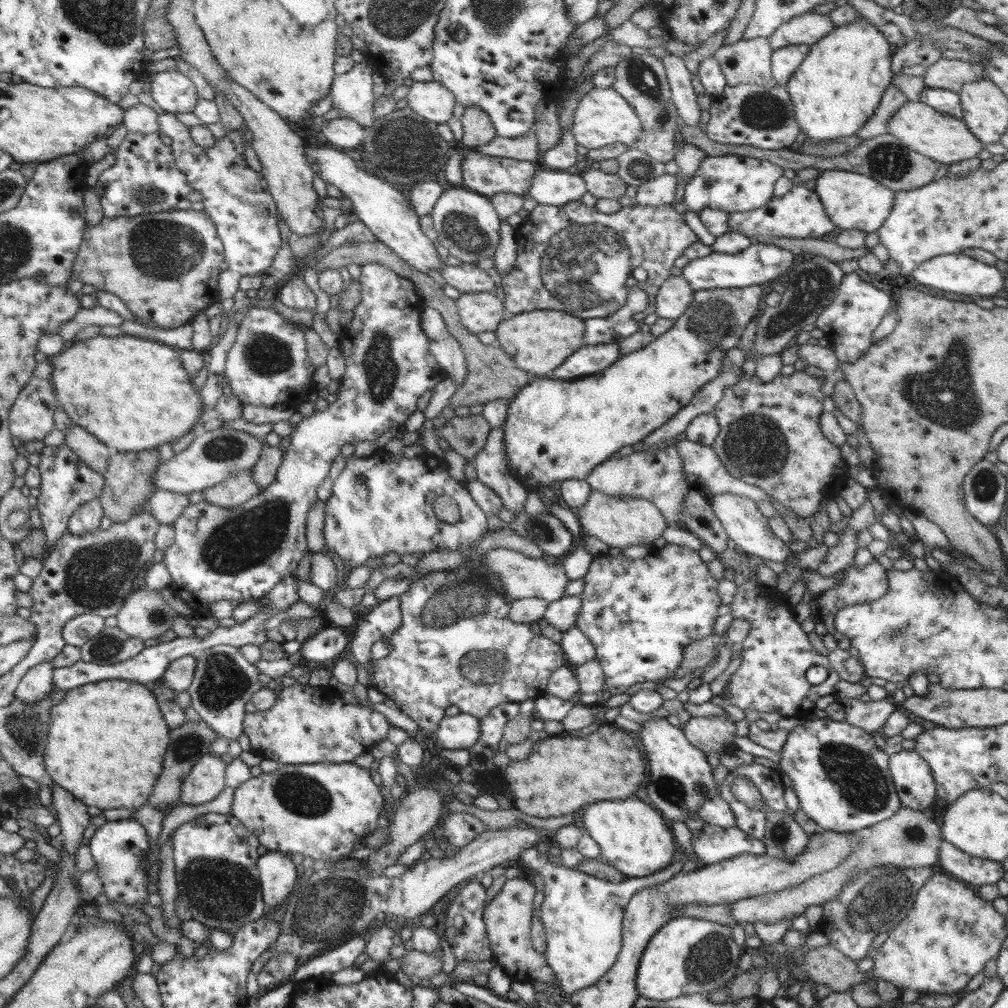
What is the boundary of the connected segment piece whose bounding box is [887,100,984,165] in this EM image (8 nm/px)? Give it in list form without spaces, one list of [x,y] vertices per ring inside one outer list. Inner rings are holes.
[[[910,102],[902,104],[887,121],[888,134],[902,140],[910,150],[932,158],[939,163],[955,164],[974,157],[984,148],[984,145],[968,130],[963,121],[957,120],[948,114],[938,112],[924,102]]]

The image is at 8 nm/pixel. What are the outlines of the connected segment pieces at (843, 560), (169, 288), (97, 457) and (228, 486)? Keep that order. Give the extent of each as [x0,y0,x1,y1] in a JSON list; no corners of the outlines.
[[816,528,860,576],[72,208,224,329],[64,423,112,474],[203,470,260,508]]

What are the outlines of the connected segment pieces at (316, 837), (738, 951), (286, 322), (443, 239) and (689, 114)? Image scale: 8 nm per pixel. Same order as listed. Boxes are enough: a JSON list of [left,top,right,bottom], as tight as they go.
[[233,762,384,862],[636,916,744,1001],[225,306,318,406],[432,186,500,263],[662,54,702,127]]

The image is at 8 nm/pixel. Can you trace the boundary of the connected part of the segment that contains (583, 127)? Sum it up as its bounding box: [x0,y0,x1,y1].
[571,88,642,149]

